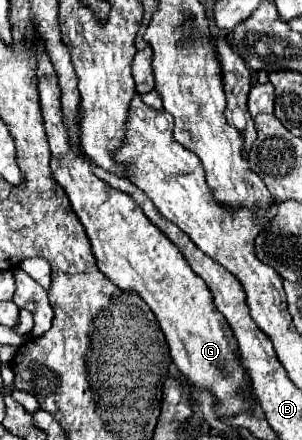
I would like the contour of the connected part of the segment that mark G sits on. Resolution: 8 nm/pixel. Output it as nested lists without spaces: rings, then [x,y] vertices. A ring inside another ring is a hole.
[[[41,37],[35,43],[35,51],[39,103],[51,147],[51,171],[55,181],[65,189],[73,211],[87,231],[99,269],[119,289],[139,295],[151,307],[165,333],[169,353],[177,369],[195,387],[207,387],[217,397],[217,417],[245,411],[249,405],[239,395],[239,389],[249,389],[249,381],[237,357],[233,333],[227,327],[223,315],[219,315],[219,311],[215,309],[211,291],[207,291],[203,279],[199,279],[191,271],[191,267],[187,267],[181,251],[143,215],[137,203],[123,191],[117,191],[111,185],[107,187],[107,183],[93,173],[91,159],[81,149],[75,151],[71,147],[69,131],[63,123],[57,73]]]

